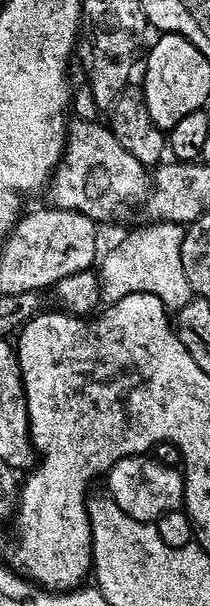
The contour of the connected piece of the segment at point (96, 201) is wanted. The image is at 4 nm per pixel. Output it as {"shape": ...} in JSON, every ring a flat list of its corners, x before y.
{"shape":[[87,119,70,120,67,128,67,143,63,147,63,158,55,166,55,171,49,180,45,195,48,195,50,206,59,207,62,210,80,211,91,219,102,221,102,219,115,219,134,199,142,200,149,190,148,168,128,153,121,146,121,141,111,131,110,126,99,123,90,123]]}

